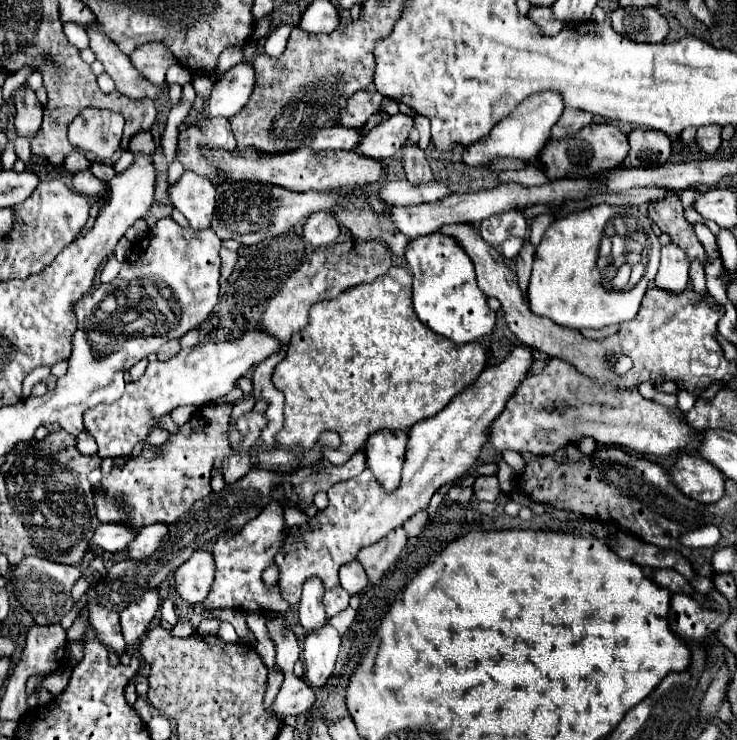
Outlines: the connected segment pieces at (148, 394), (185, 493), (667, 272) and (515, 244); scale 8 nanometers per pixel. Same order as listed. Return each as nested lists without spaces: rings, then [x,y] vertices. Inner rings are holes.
[[[255,327],[235,341],[223,343],[203,343],[195,347],[181,349],[173,359],[163,361],[163,365],[149,363],[147,371],[139,381],[127,383],[123,397],[111,405],[97,405],[83,415],[83,423],[99,445],[99,457],[123,457],[133,451],[137,443],[145,443],[149,431],[157,425],[157,419],[171,413],[175,407],[193,405],[199,407],[205,401],[215,401],[225,397],[235,387],[237,379],[245,377],[251,367],[281,349],[281,341]]]
[[[209,403],[197,409],[191,419],[171,433],[159,447],[145,447],[137,457],[127,457],[123,467],[113,465],[111,473],[101,479],[101,489],[93,491],[95,513],[101,523],[125,523],[141,529],[151,523],[173,523],[185,515],[197,499],[212,493],[211,465],[215,457],[227,455],[229,441],[225,435],[227,415],[233,403]]]
[[[669,243],[661,247],[661,265],[659,273],[653,281],[653,285],[667,289],[671,293],[679,293],[687,287],[689,281],[689,259],[685,251],[681,251],[677,245]]]
[[[507,239],[503,245],[501,245],[501,255],[505,257],[505,259],[513,259],[517,253],[519,253],[519,249],[521,249],[521,239]]]

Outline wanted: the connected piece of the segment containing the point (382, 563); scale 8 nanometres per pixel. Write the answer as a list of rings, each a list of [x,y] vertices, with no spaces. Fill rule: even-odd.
[[[397,527],[385,539],[373,543],[373,547],[365,547],[357,555],[357,561],[365,567],[371,583],[379,583],[383,573],[397,561],[405,543],[407,543],[407,533],[403,527]]]

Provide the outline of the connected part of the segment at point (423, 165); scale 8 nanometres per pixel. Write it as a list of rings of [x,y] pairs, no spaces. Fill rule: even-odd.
[[[417,145],[405,147],[403,165],[405,165],[405,177],[411,183],[427,183],[429,179],[435,179],[429,167],[429,161],[425,159],[423,149],[419,149]]]

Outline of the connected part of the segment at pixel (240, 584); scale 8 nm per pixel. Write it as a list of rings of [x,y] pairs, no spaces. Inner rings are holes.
[[[265,507],[255,519],[245,523],[235,535],[223,535],[213,545],[213,555],[217,563],[215,583],[209,597],[205,599],[205,609],[241,609],[245,613],[285,613],[289,605],[279,595],[279,587],[267,589],[261,581],[261,573],[273,565],[273,555],[281,549],[281,529],[285,529],[285,519],[281,509]]]

